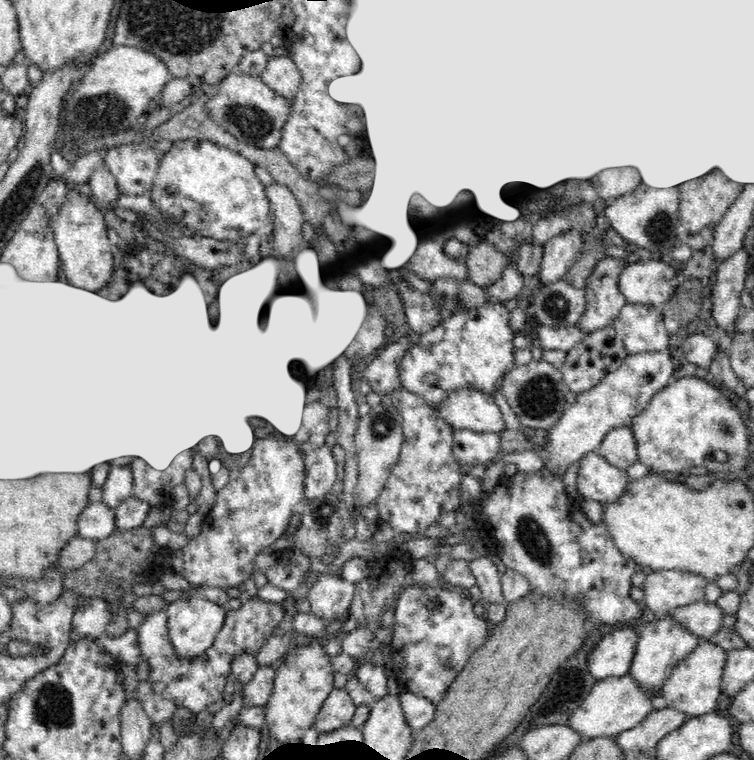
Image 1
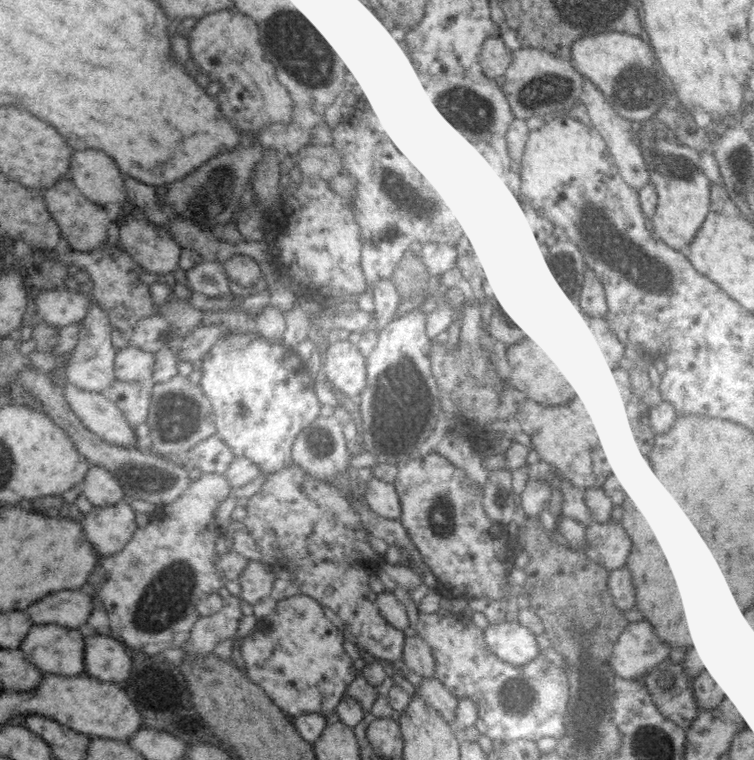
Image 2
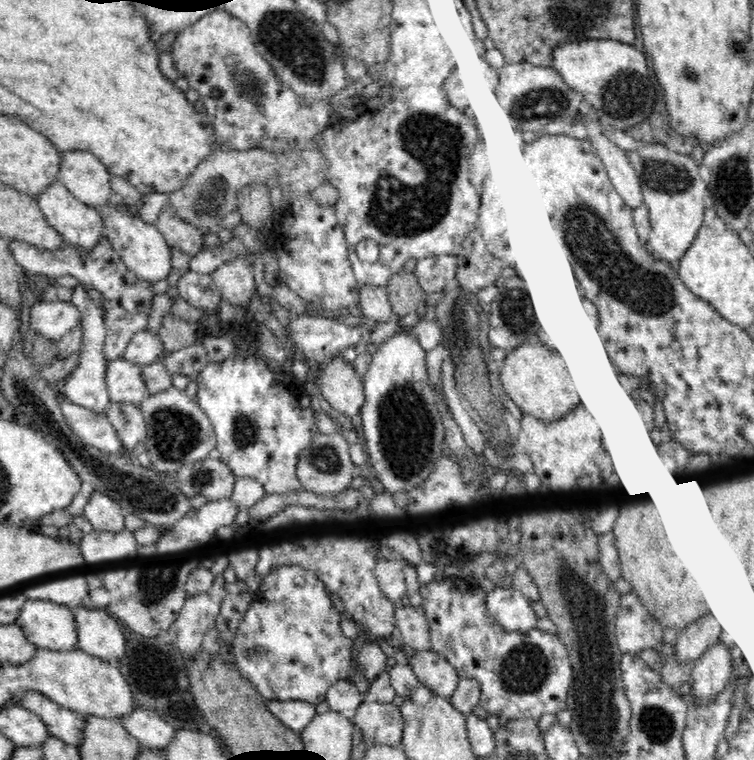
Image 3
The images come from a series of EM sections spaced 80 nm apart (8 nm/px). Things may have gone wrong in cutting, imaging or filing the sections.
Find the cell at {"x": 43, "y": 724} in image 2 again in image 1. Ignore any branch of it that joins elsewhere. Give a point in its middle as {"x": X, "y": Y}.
{"x": 640, "y": 745}

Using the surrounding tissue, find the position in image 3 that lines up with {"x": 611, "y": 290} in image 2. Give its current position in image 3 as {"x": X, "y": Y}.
{"x": 609, "y": 309}

